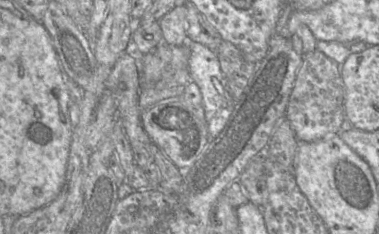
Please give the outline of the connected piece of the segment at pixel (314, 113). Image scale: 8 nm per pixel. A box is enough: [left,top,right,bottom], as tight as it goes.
[285,49,346,142]

